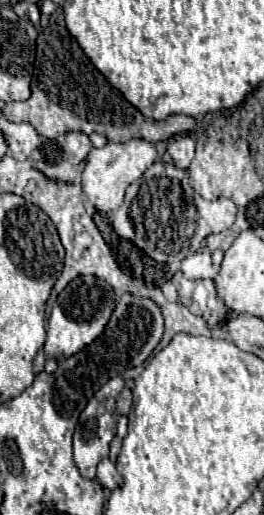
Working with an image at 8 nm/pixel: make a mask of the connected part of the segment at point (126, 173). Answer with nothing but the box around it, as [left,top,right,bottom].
[82,138,156,214]

